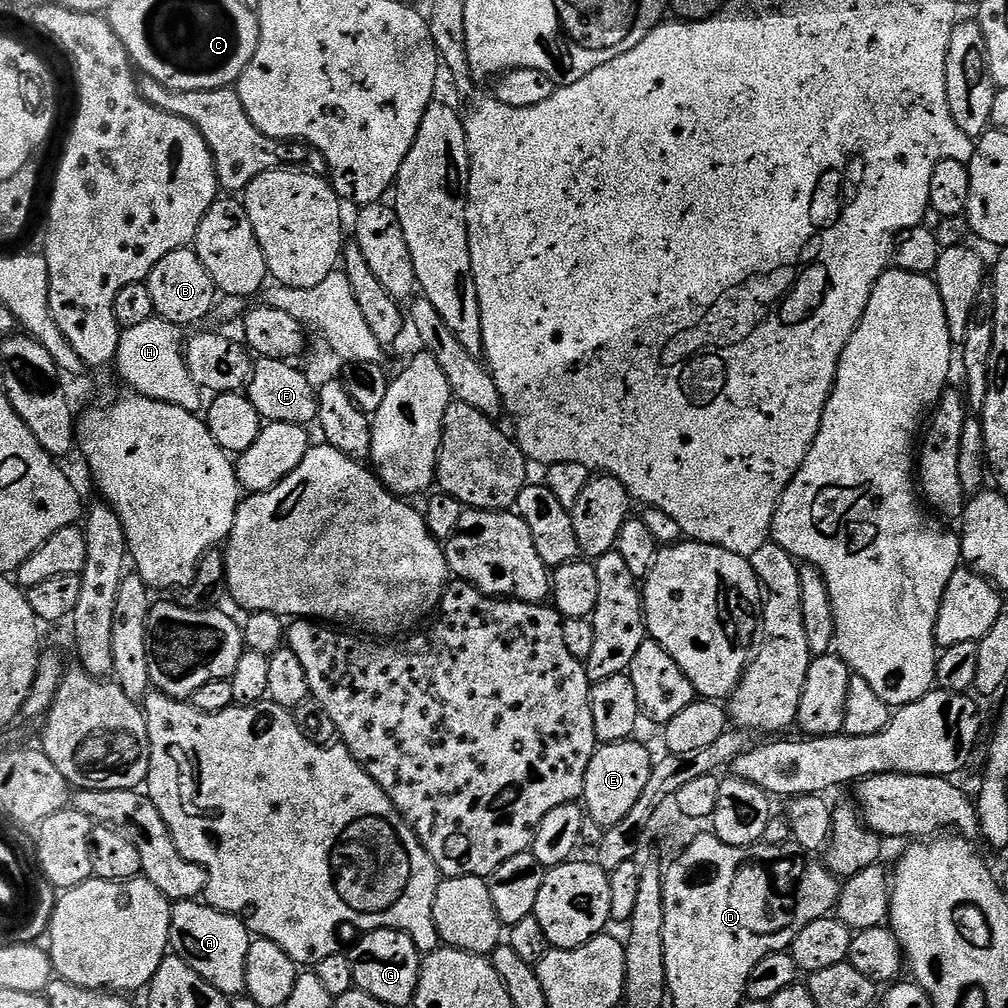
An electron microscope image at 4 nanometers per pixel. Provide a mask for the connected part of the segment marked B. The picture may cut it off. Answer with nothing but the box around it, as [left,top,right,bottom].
[146,247,218,326]

